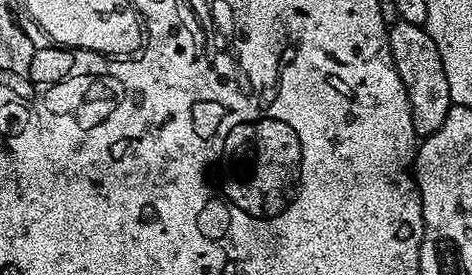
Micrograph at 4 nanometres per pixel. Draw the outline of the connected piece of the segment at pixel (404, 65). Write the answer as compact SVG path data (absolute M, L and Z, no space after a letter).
M398 20L388 27L388 32L393 67L399 72L399 80L403 80L411 104L411 124L418 139L426 138L431 136L431 132L439 132L453 106L451 88L447 88L447 76L443 73L443 60L439 60L439 48L435 48L435 40L431 40L424 26Z

